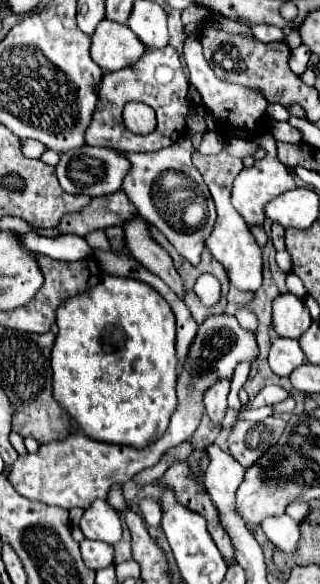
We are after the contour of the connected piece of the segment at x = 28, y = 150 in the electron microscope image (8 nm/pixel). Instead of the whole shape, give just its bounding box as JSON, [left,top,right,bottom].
[24,140,48,158]

